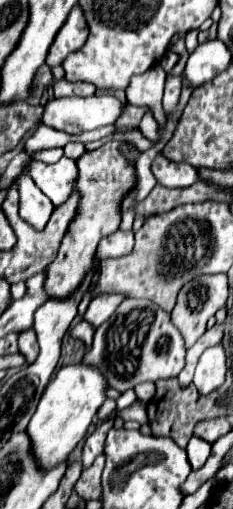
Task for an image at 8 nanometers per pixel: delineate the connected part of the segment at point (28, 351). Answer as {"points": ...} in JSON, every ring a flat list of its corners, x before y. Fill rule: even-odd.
{"points":[[26,329,26,331,18,333,18,347,20,347,20,353,26,355,28,363,32,363,38,357,38,345,36,345,34,329]]}

